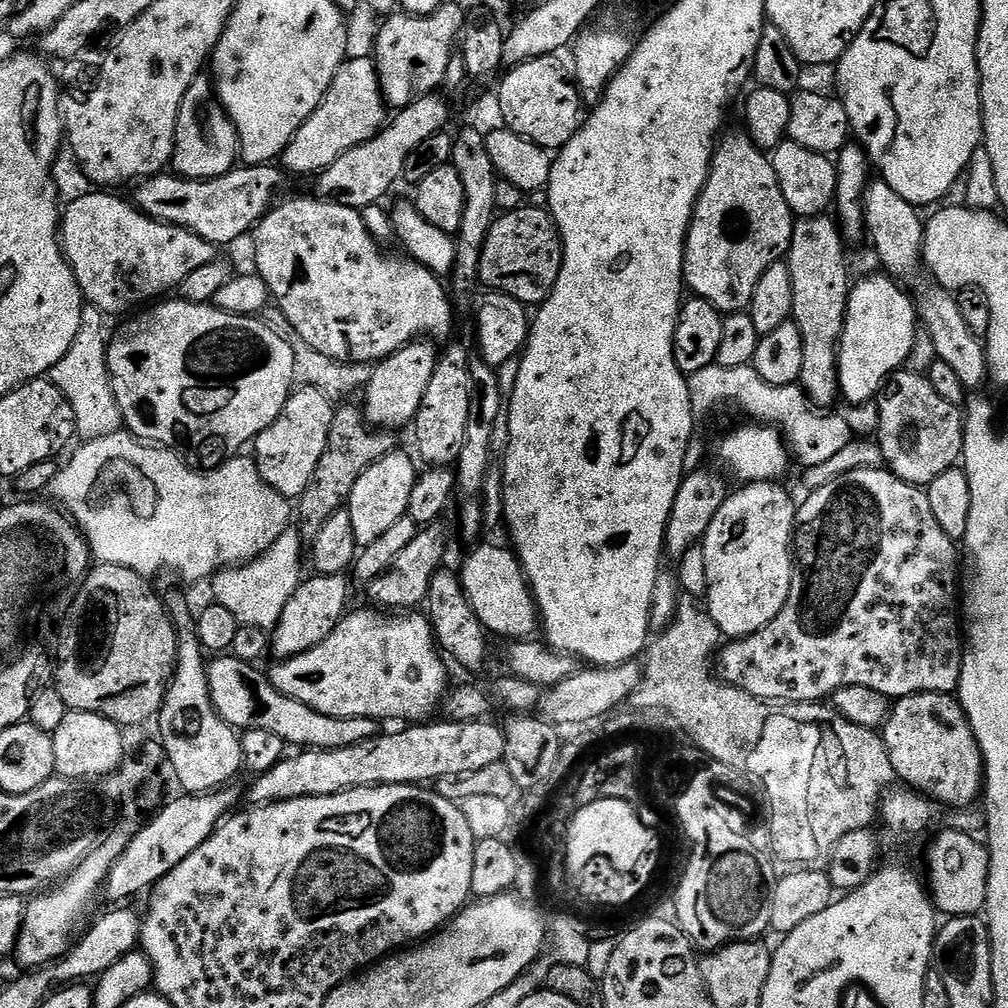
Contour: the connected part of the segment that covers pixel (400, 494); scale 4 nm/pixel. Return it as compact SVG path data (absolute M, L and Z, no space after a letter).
M400 451L388 452L378 462L369 466L358 478L358 482L354 482L354 490L350 494L346 510L350 514L350 522L354 522L354 536L357 545L363 546L376 541L408 511L410 490L414 490L418 464L411 455L408 457L406 453Z

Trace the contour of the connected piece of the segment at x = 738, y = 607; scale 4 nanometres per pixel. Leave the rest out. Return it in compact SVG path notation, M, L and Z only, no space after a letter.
M776 482L745 483L737 492L735 489L720 507L718 514L714 514L714 522L710 522L710 530L703 538L708 583L706 607L721 637L739 638L754 634L774 622L774 618L786 606L794 571L794 533L798 504L780 486Z

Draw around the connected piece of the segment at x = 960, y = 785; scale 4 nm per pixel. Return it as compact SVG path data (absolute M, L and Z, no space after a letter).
M915 692L901 696L891 705L888 719L882 725L884 744L897 777L905 780L909 789L915 790L933 800L937 805L948 808L968 808L981 799L986 787L984 752L976 740L972 723L959 699L951 692Z

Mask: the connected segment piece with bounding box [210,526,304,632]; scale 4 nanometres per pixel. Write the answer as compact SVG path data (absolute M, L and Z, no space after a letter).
M289 526L270 550L264 552L258 559L250 564L221 569L210 584L215 603L224 605L240 624L258 626L267 632L273 631L280 623L286 602L293 597L302 582L302 576L294 570L288 570L301 566L302 542L304 536L301 529Z

